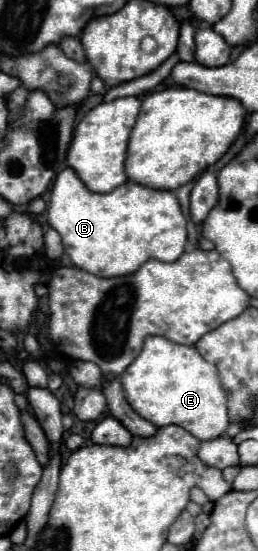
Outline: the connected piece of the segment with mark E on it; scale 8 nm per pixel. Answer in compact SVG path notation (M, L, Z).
M150 335L144 341L142 353L122 373L120 383L130 407L156 427L180 425L200 441L226 435L230 425L226 411L228 395L222 389L216 365L208 363L194 347Z

